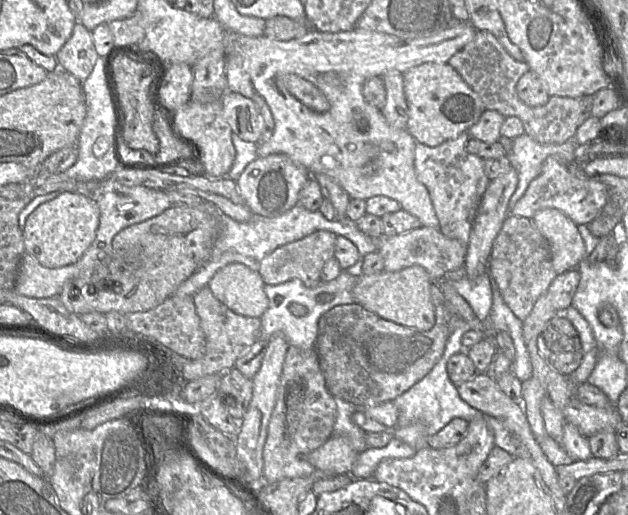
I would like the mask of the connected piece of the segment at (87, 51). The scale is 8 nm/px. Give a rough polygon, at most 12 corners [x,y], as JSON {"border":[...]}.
{"border":[[77,21],[55,55],[83,82],[99,57],[92,33]]}

